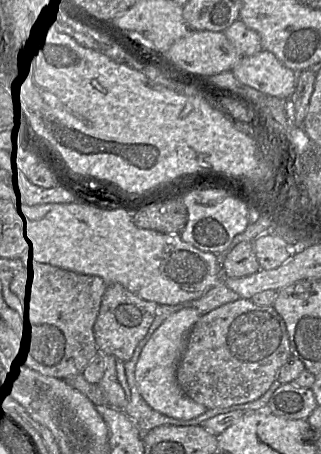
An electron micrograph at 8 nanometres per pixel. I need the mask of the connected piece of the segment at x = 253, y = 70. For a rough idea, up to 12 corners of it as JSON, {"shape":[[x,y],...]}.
{"shape":[[270,51],[243,56],[231,71],[243,85],[289,100],[298,73]]}

